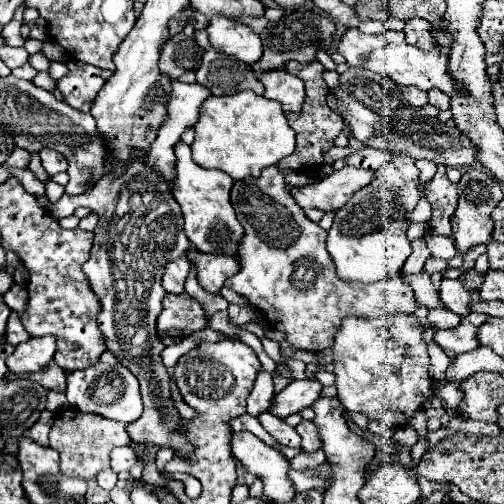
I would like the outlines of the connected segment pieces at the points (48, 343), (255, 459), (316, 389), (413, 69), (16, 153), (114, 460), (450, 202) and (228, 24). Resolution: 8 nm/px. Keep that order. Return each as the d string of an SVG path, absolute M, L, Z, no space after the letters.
M41 336L29 338L27 342L15 346L15 352L7 358L7 368L15 374L41 370L55 354L55 338Z
M235 432L231 446L235 458L263 480L265 496L271 502L291 502L295 498L297 492L289 480L289 460L279 450L251 432Z
M295 380L273 398L269 412L277 418L287 418L301 412L303 408L311 408L319 398L321 388L323 386L317 380Z
M357 28L347 30L337 46L337 52L341 56L345 56L347 64L351 66L359 66L359 68L367 68L379 74L389 76L395 84L401 86L415 86L423 92L429 92L431 88L439 88L441 92L449 94L449 96L457 96L459 92L463 92L463 86L451 78L451 74L447 72L447 54L441 52L423 52L415 46L409 46L405 42L403 32L399 30L385 30L383 34L375 34L375 36L367 36L361 34Z
M15 148L13 150L13 154L7 158L7 164L11 166L11 168L27 168L27 164L29 164L29 160L31 160L31 154L29 152L25 152L25 150L21 150L21 148Z
M127 446L115 448L115 450L111 452L111 468L113 468L115 472L127 472L135 462L137 462L137 456L135 456L135 452L133 452L131 448L127 448Z
M439 166L435 178L425 184L425 196L433 206L431 230L451 236L451 216L457 208L457 186L447 178L447 166Z
M215 16L207 26L211 48L227 56L235 56L245 64L255 64L263 54L261 38L245 24L237 24L231 18Z

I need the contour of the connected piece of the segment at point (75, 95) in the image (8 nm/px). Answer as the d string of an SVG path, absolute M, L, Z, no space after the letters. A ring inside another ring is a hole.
M79 60L67 62L69 72L57 80L59 92L67 98L67 104L71 108L81 108L83 102L89 102L97 96L99 88L109 80L111 72L95 68L91 64L83 64Z

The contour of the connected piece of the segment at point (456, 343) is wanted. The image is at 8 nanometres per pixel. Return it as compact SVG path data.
M467 314L463 316L463 320L459 322L457 328L451 330L437 330L435 332L435 342L445 348L445 350L453 350L457 354L461 352L469 352L475 350L479 346L479 342L475 340L477 330L481 324L485 324L487 314Z

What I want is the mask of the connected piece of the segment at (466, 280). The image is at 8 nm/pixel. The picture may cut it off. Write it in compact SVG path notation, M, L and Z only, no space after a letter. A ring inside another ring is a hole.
M467 270L459 280L461 280L467 288L475 288L475 290L477 290L477 288L481 286L481 282L483 282L483 276L477 274L475 270Z

